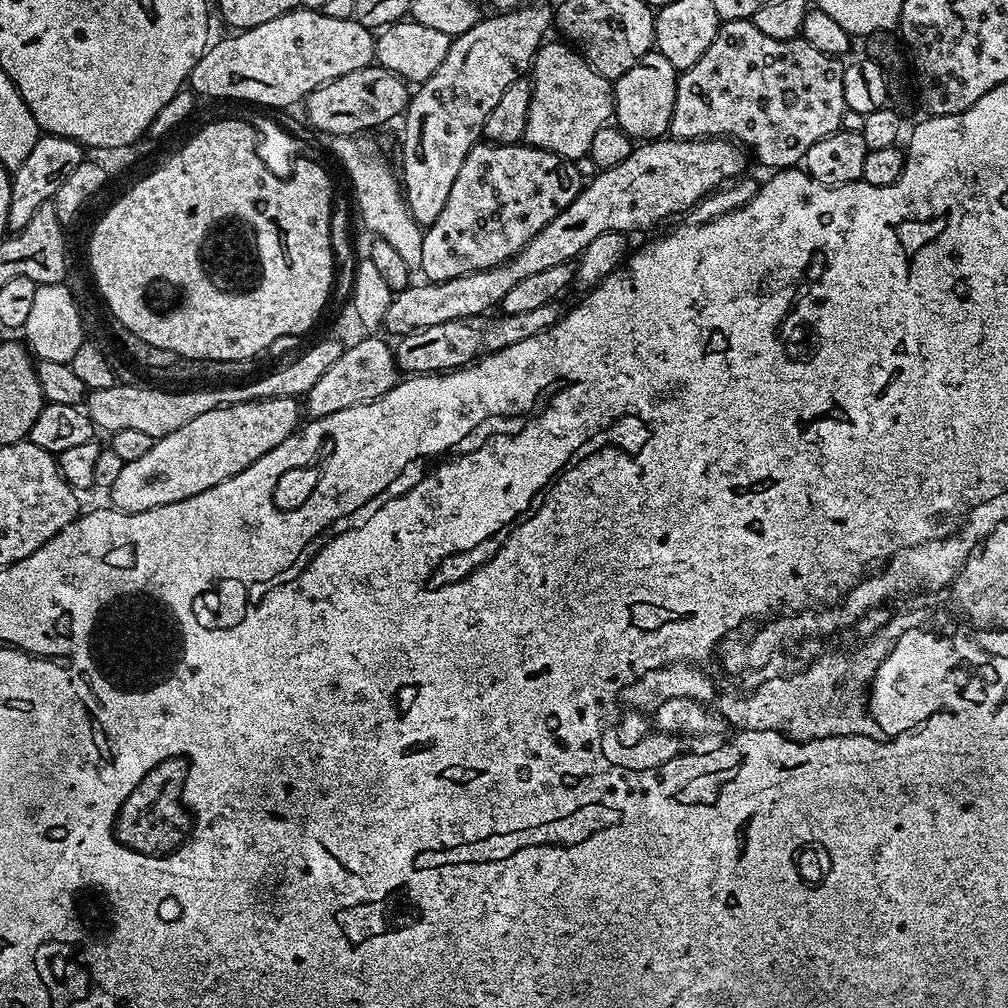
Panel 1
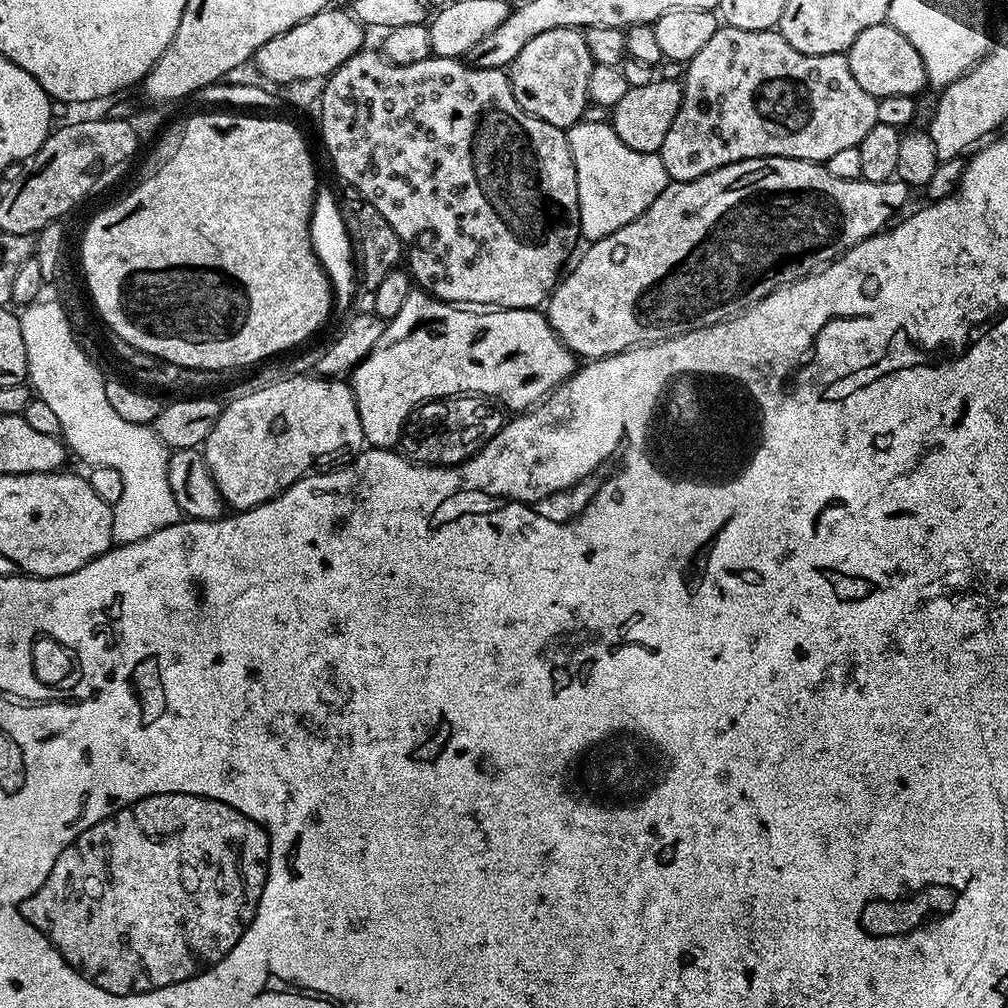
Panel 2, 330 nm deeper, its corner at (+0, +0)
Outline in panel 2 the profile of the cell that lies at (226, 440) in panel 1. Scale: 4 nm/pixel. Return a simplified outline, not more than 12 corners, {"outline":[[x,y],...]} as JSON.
{"outline":[[276,380],[221,407],[206,466],[229,509],[365,447],[351,383]]}

